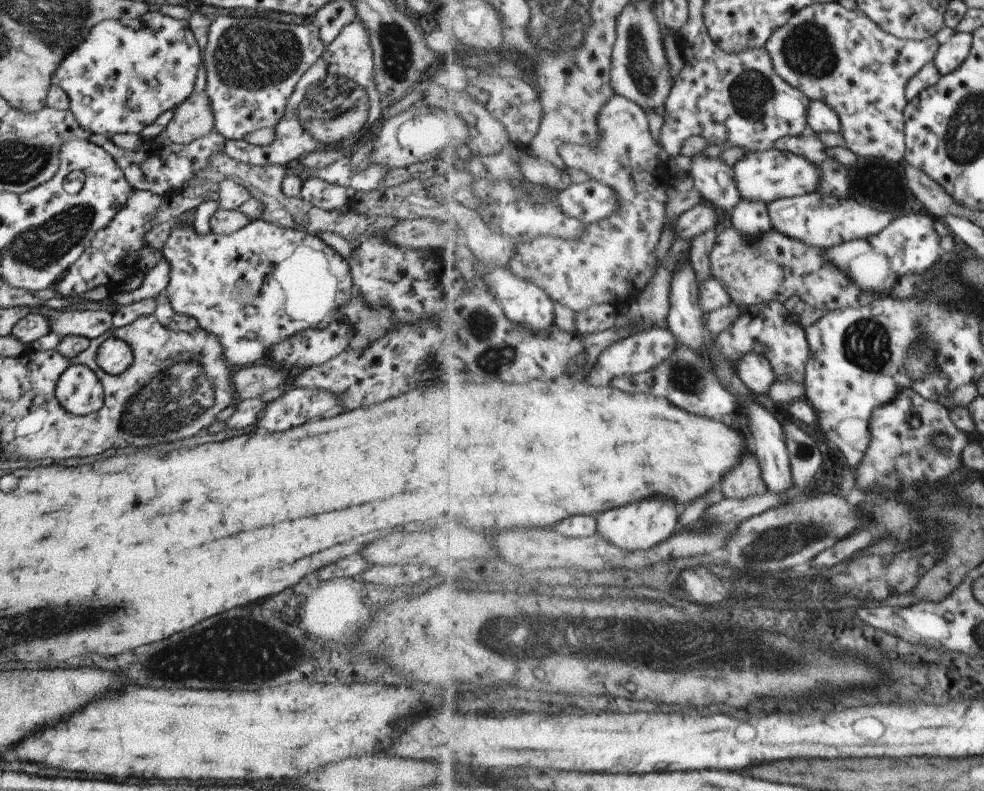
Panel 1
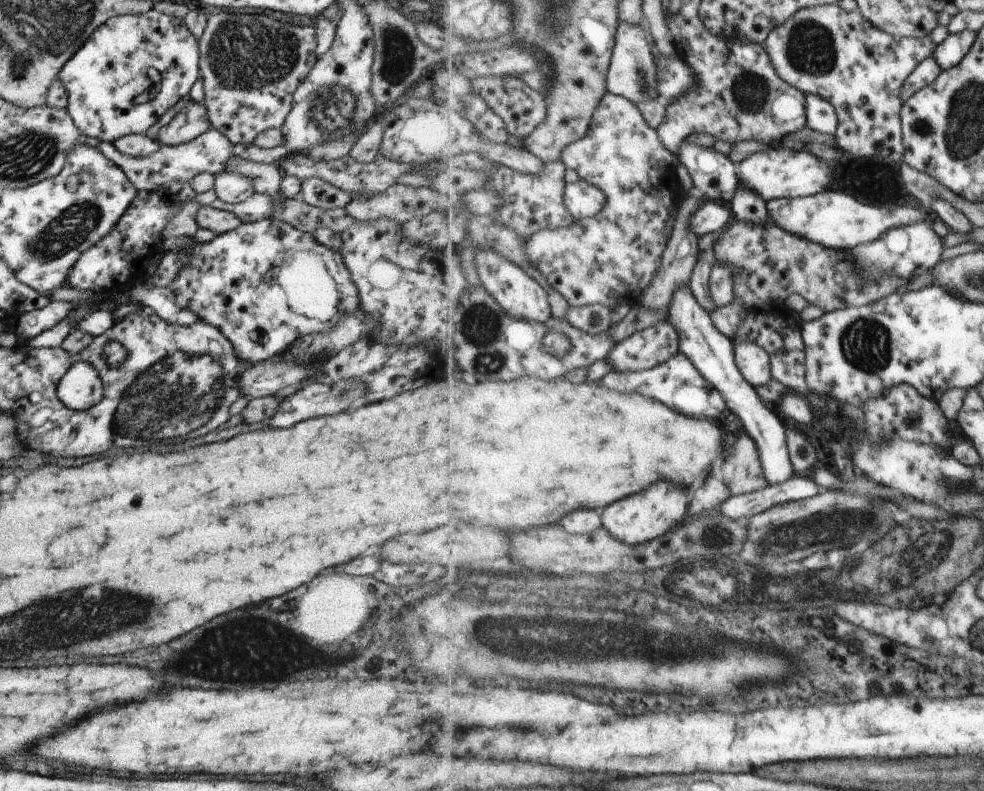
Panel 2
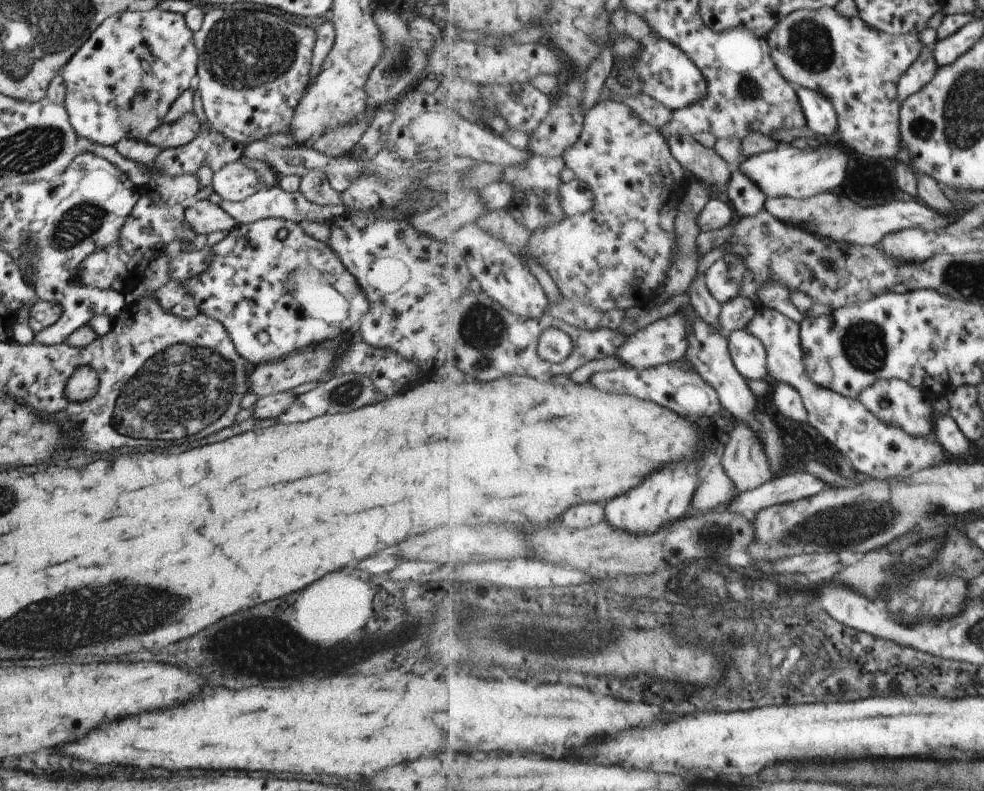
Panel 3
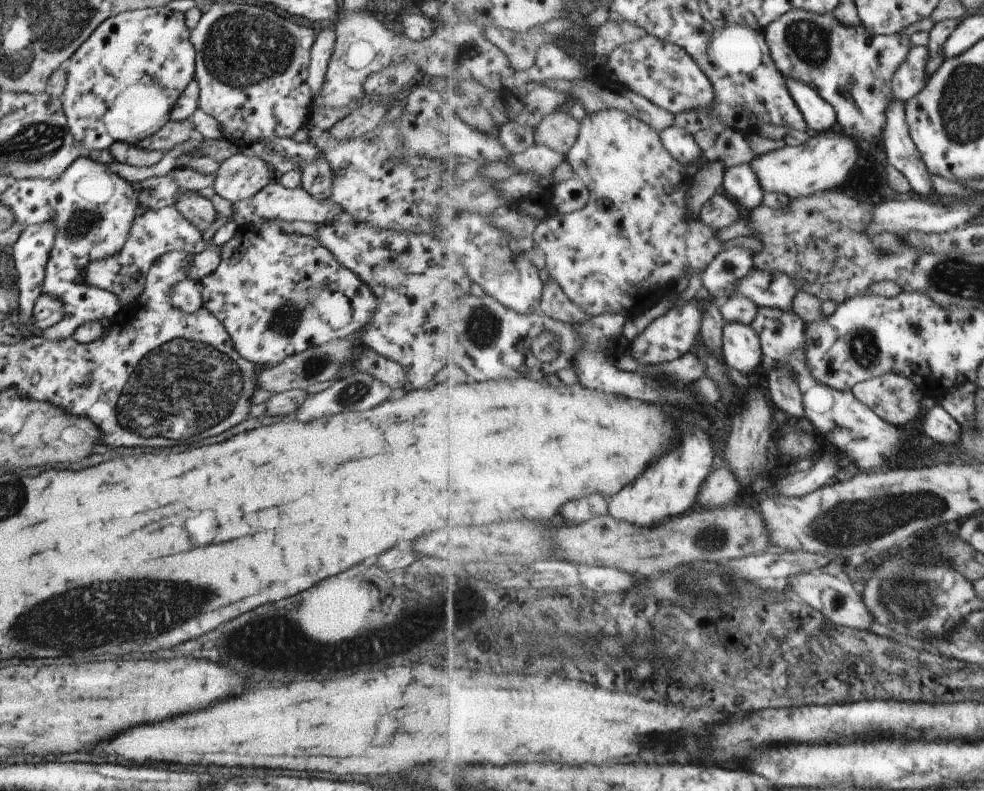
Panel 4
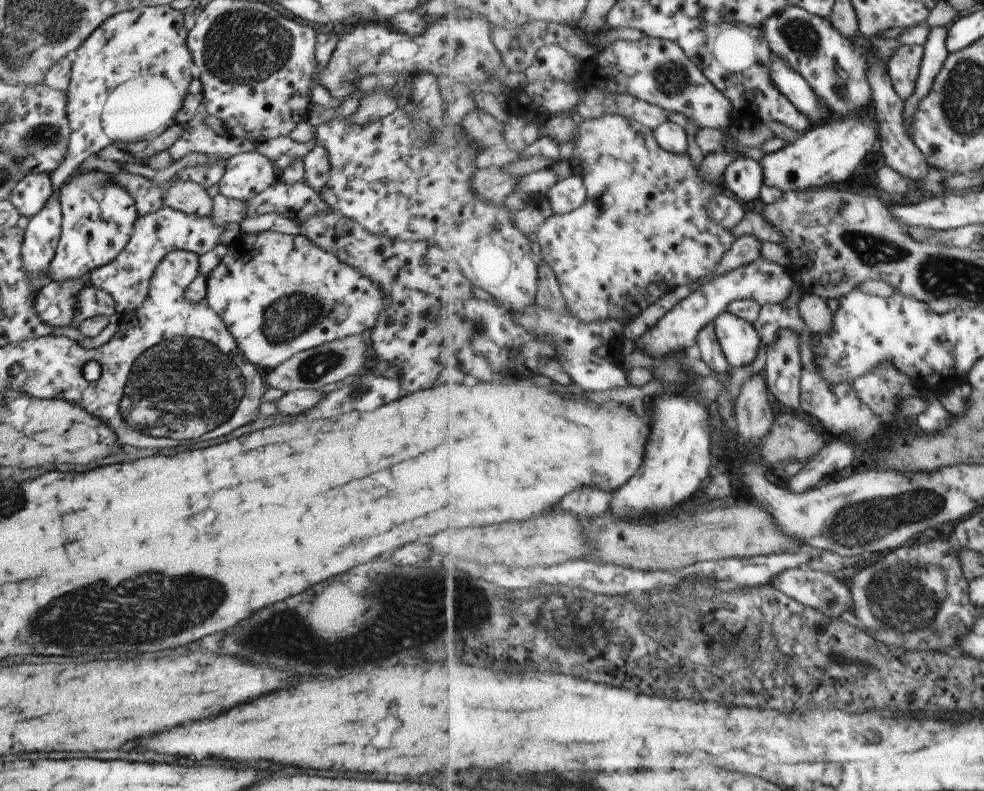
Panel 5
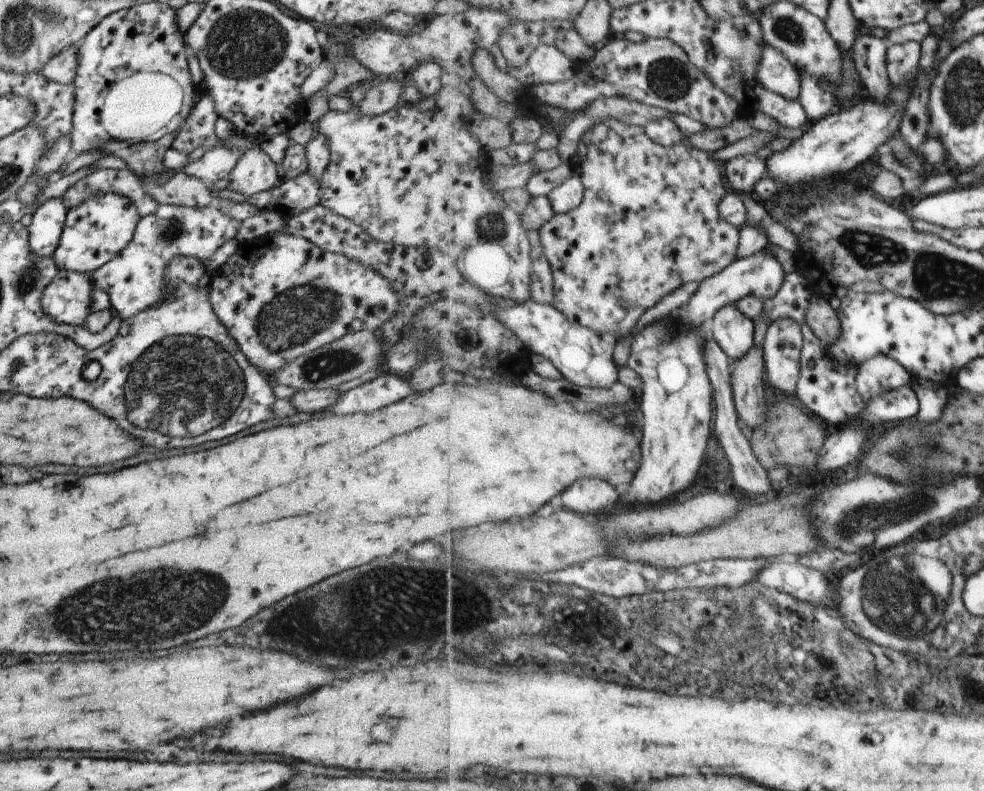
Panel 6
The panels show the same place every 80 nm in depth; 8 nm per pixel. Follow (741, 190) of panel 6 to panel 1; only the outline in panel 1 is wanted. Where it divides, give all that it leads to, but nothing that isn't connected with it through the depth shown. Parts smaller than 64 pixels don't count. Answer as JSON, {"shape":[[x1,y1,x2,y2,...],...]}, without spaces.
{"shape":[[741,199,737,208,734,208,730,220,733,228,749,236,749,241,755,241,755,237,760,235,767,236,774,228,768,205,761,201]]}

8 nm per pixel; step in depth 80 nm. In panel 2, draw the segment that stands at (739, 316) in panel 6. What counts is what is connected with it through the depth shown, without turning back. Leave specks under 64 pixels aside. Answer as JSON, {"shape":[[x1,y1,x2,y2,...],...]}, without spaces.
{"shape":[[741,342,734,344,734,348,737,366,749,384,759,388,771,382,772,364,769,362,769,354,757,346,757,342]]}

